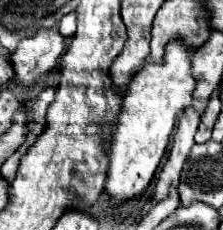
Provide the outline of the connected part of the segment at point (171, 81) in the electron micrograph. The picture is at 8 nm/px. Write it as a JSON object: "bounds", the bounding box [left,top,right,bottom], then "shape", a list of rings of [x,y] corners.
{"bounds":[104,39,196,203],"shape":[[[172,39],[164,45],[164,59],[160,63],[148,61],[140,71],[134,73],[124,93],[122,111],[114,123],[112,145],[108,149],[110,165],[104,189],[114,203],[122,203],[146,191],[160,159],[166,153],[168,139],[178,115],[192,105],[192,93],[196,89],[196,79],[192,75],[194,51],[196,49],[190,47],[184,39]]]}

